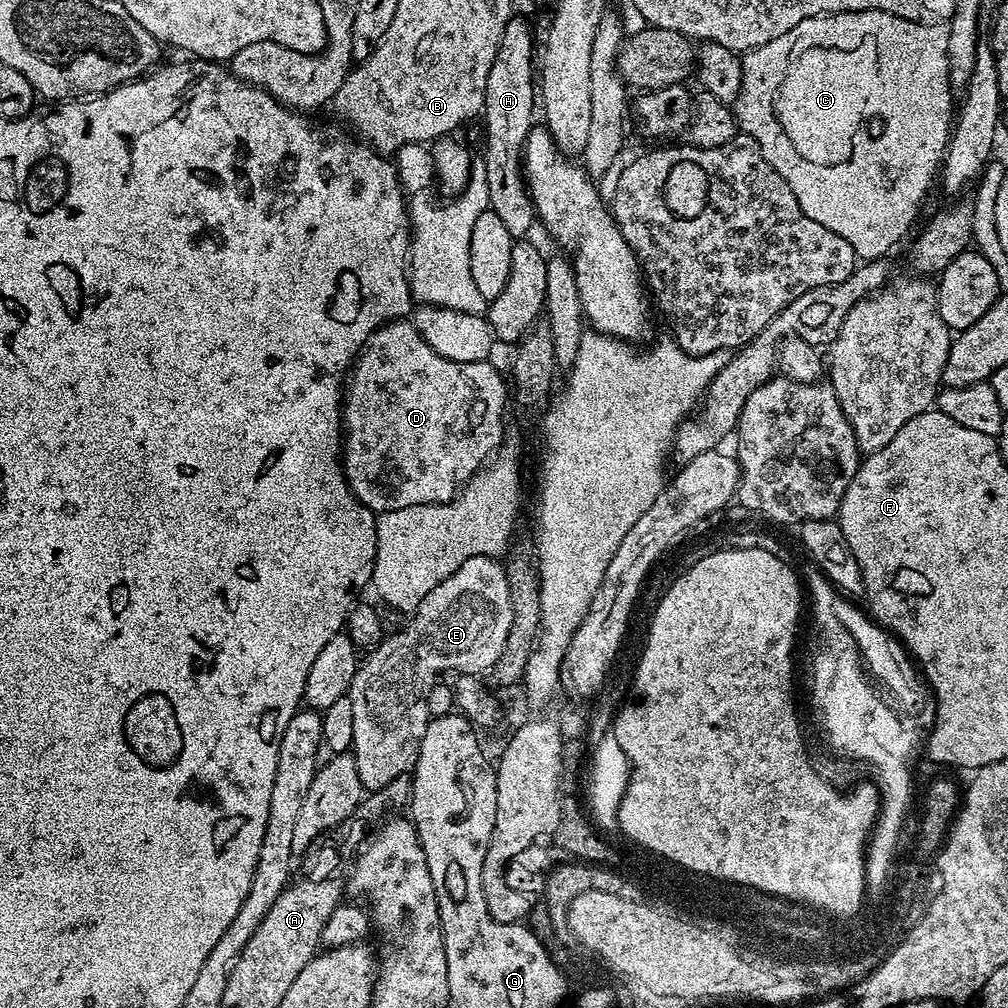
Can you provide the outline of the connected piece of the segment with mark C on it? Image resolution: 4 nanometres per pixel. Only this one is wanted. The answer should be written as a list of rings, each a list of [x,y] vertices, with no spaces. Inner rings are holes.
[[[866,10],[865,12],[836,12],[832,16],[815,16],[806,18],[794,26],[794,30],[786,30],[770,42],[745,52],[742,56],[742,86],[740,95],[734,101],[736,123],[739,131],[745,136],[754,138],[770,166],[786,178],[790,190],[794,190],[794,198],[798,198],[798,206],[806,214],[806,218],[814,218],[814,222],[826,226],[826,230],[834,230],[850,246],[854,246],[857,257],[861,261],[878,260],[887,257],[887,252],[907,234],[932,188],[932,179],[937,179],[938,171],[944,162],[944,152],[948,149],[948,137],[954,127],[954,89],[948,77],[948,47],[950,34],[947,23],[919,24],[906,18],[898,18],[889,12]]]

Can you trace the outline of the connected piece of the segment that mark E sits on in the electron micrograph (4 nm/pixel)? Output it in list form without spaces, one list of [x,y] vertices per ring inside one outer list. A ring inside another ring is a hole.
[[[491,556],[466,558],[466,562],[462,562],[462,566],[458,566],[458,570],[454,570],[454,574],[450,574],[442,582],[438,582],[438,586],[434,586],[434,590],[430,590],[426,595],[419,597],[415,612],[411,613],[405,620],[408,621],[401,626],[400,632],[389,631],[384,639],[365,655],[368,657],[365,660],[363,657],[357,663],[356,673],[352,679],[352,684],[348,688],[347,695],[350,698],[350,706],[354,706],[354,738],[352,739],[350,754],[358,766],[358,778],[364,784],[365,789],[368,790],[379,790],[386,787],[390,782],[400,780],[403,777],[403,772],[405,771],[405,775],[413,767],[416,750],[420,747],[420,739],[424,732],[420,728],[420,708],[404,708],[404,688],[412,688],[412,684],[416,684],[416,680],[412,680],[412,672],[416,672],[416,676],[420,676],[420,668],[424,668],[424,672],[432,672],[439,677],[444,669],[457,668],[460,672],[484,674],[492,669],[494,662],[498,662],[498,657],[506,646],[506,637],[510,634],[510,622],[512,621],[510,586],[506,582],[506,570],[503,563]]]

